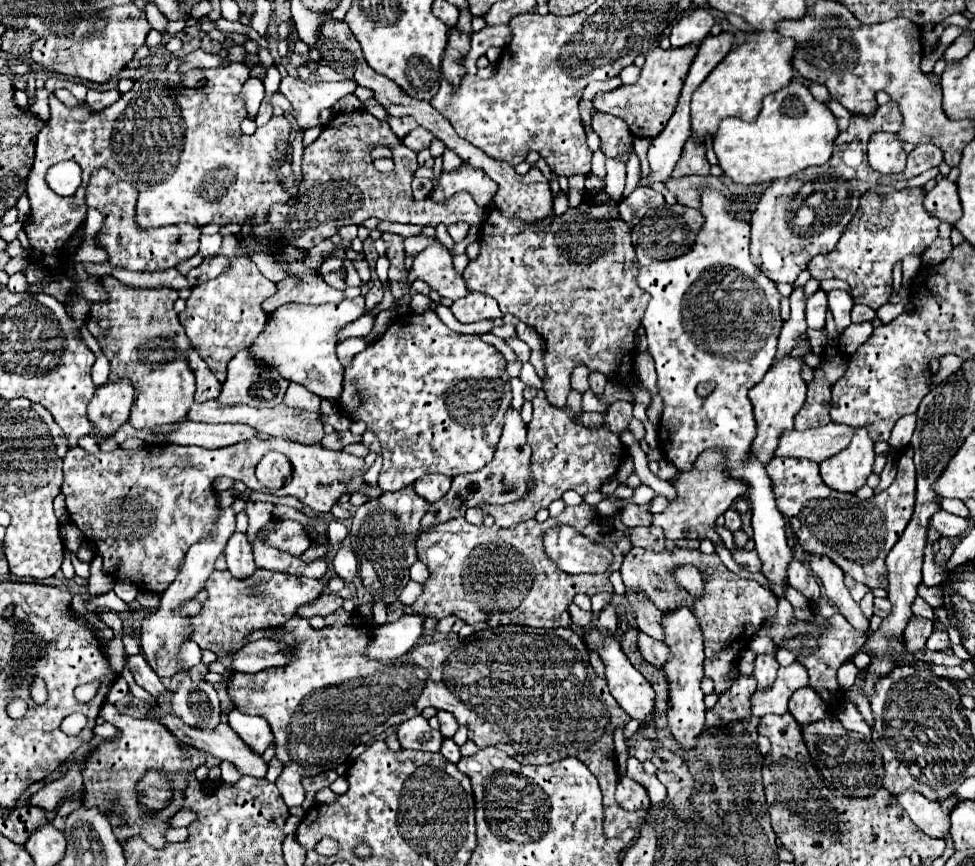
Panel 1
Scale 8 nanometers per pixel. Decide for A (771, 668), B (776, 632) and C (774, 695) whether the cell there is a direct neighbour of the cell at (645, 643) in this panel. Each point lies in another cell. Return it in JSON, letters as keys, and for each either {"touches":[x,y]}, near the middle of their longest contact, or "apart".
{"A":"apart","B":"apart","C":"apart"}

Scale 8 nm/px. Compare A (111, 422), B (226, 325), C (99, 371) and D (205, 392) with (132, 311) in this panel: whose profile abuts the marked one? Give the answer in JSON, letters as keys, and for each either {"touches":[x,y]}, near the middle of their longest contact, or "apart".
{"A":{"touches":[133,392]},"B":{"touches":[185,331]},"C":{"touches":[108,364]},"D":{"touches":[194,374]}}

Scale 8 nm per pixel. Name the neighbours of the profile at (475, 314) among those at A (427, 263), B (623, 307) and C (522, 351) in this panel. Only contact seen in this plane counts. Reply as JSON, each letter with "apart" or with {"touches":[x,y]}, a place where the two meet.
{"A":{"touches":[461,297]},"B":{"touches":[489,297]},"C":"apart"}

